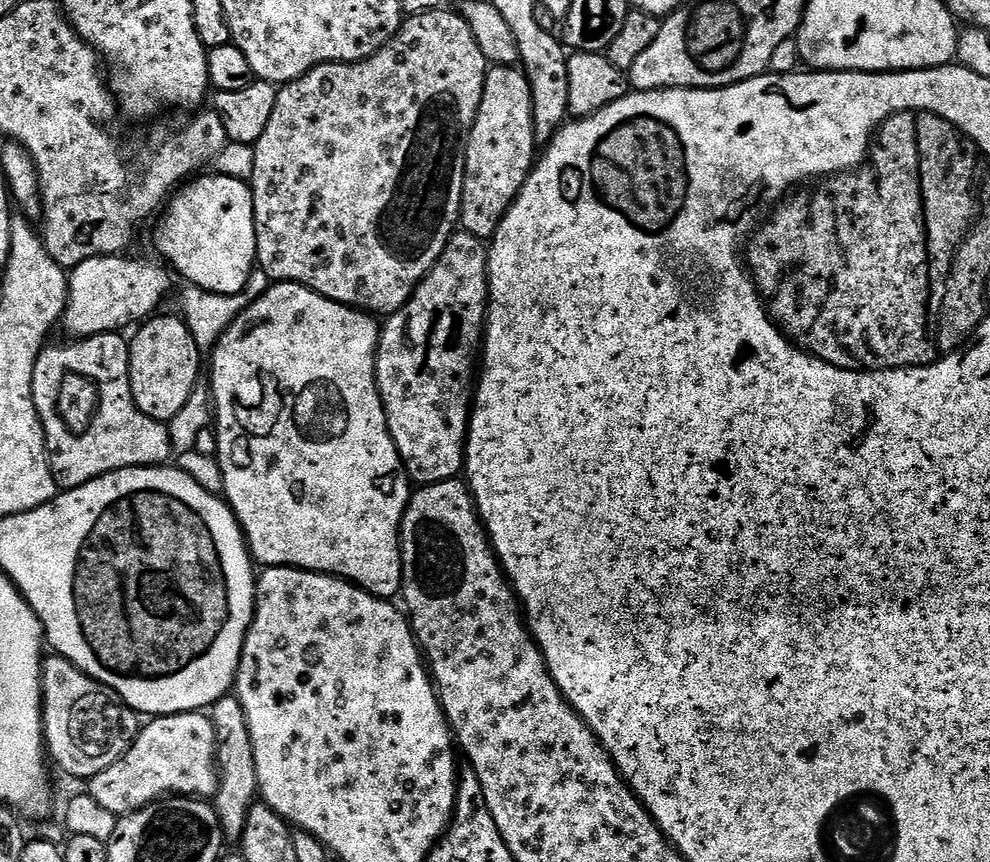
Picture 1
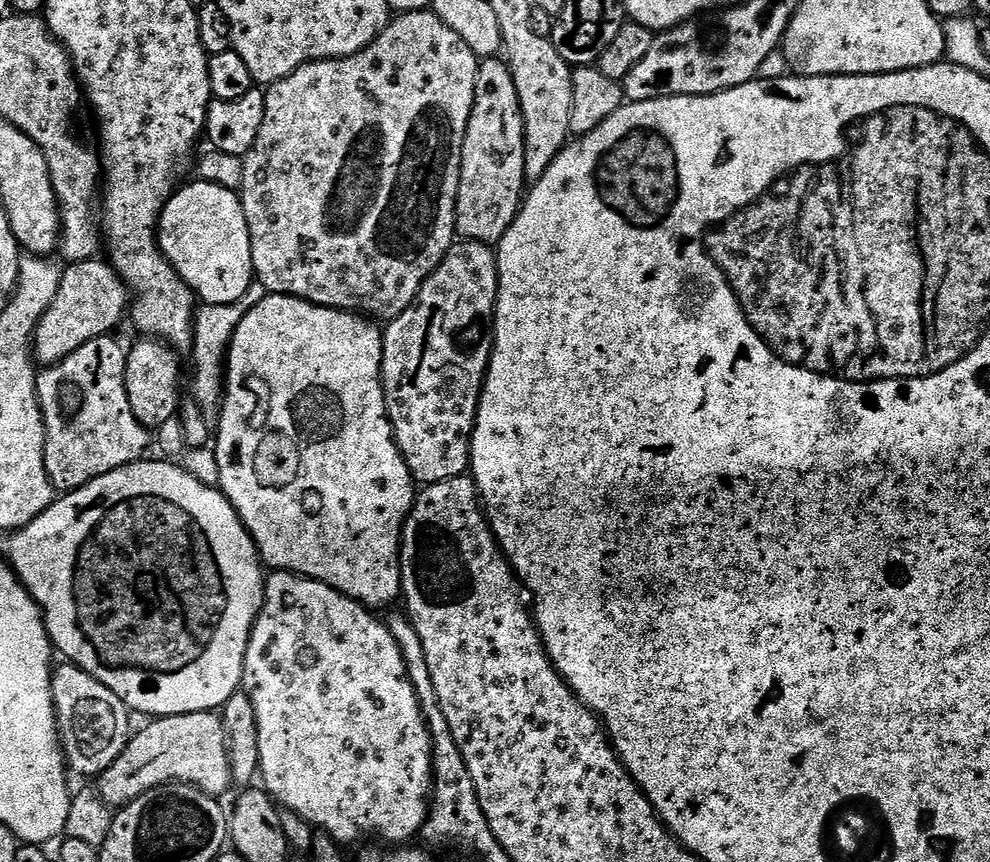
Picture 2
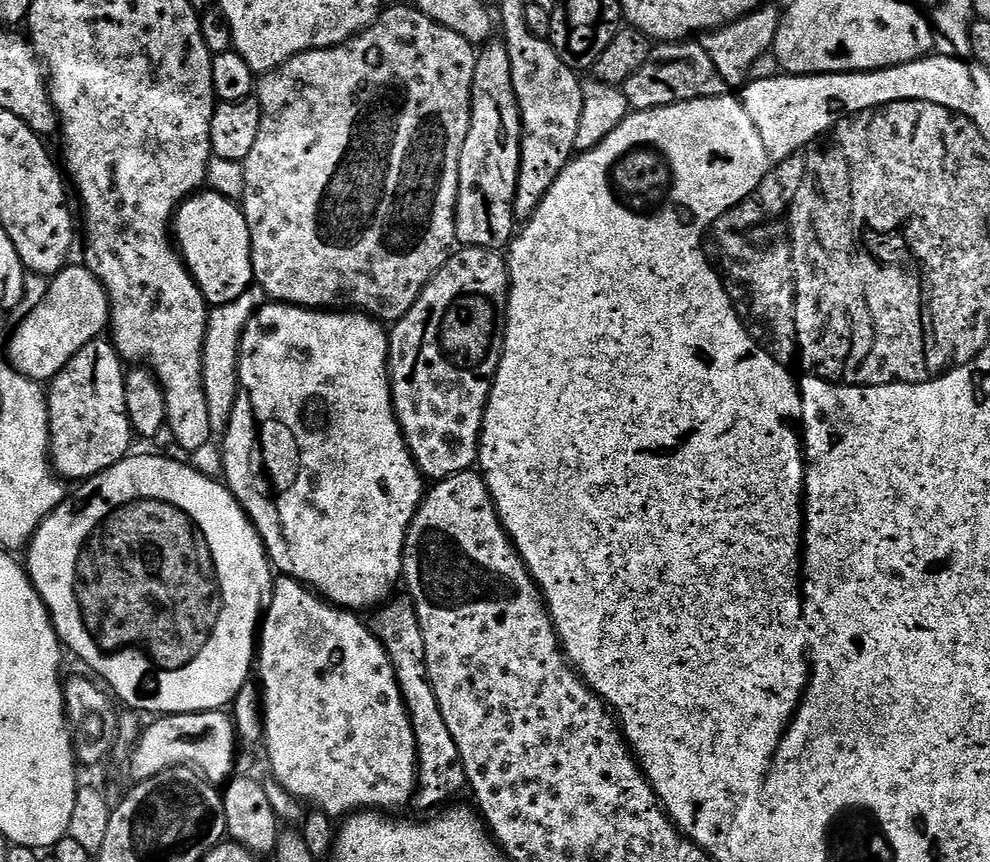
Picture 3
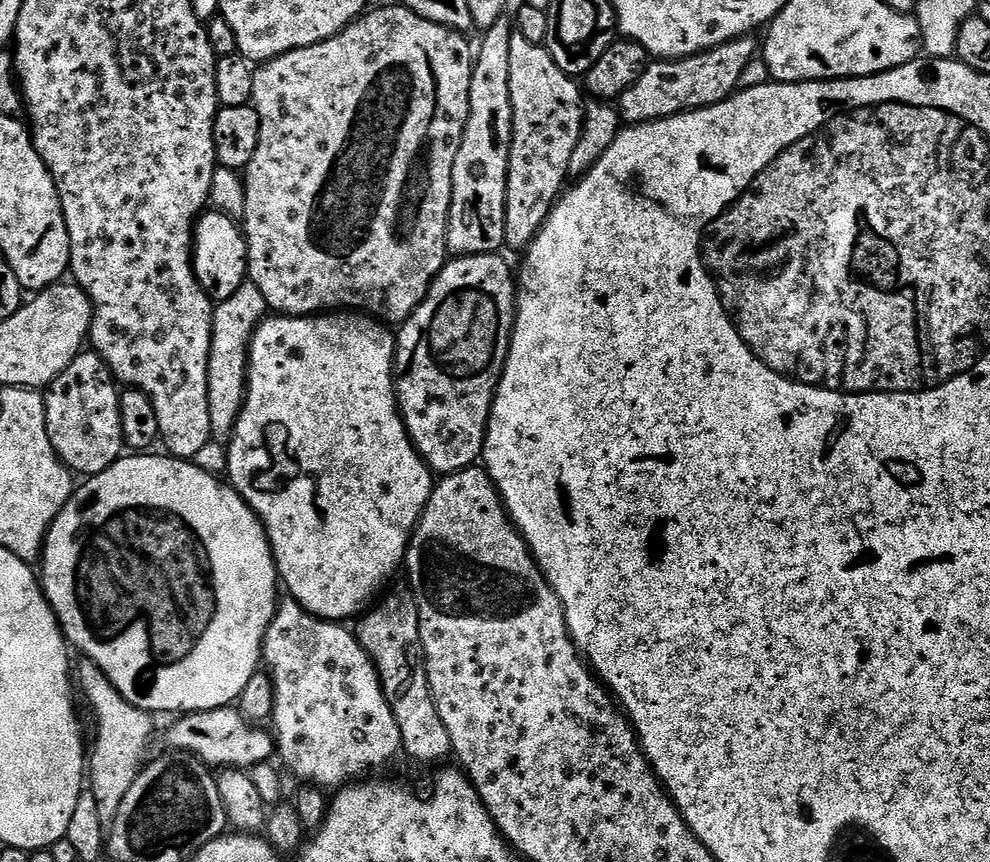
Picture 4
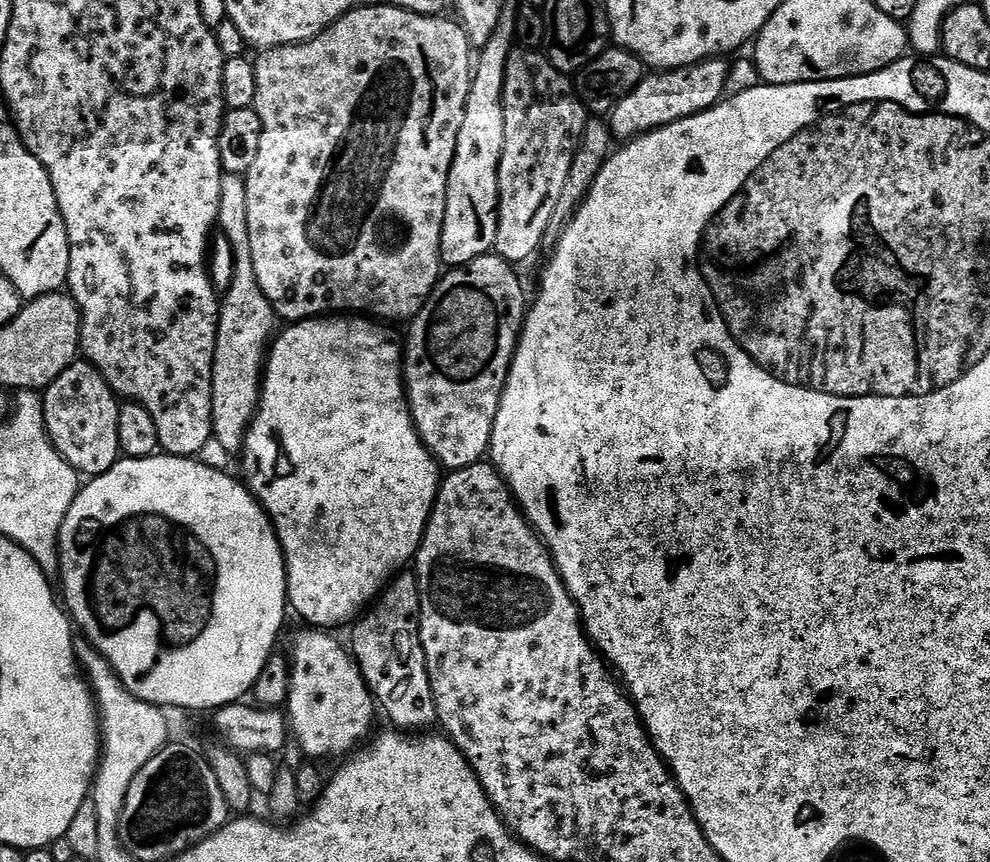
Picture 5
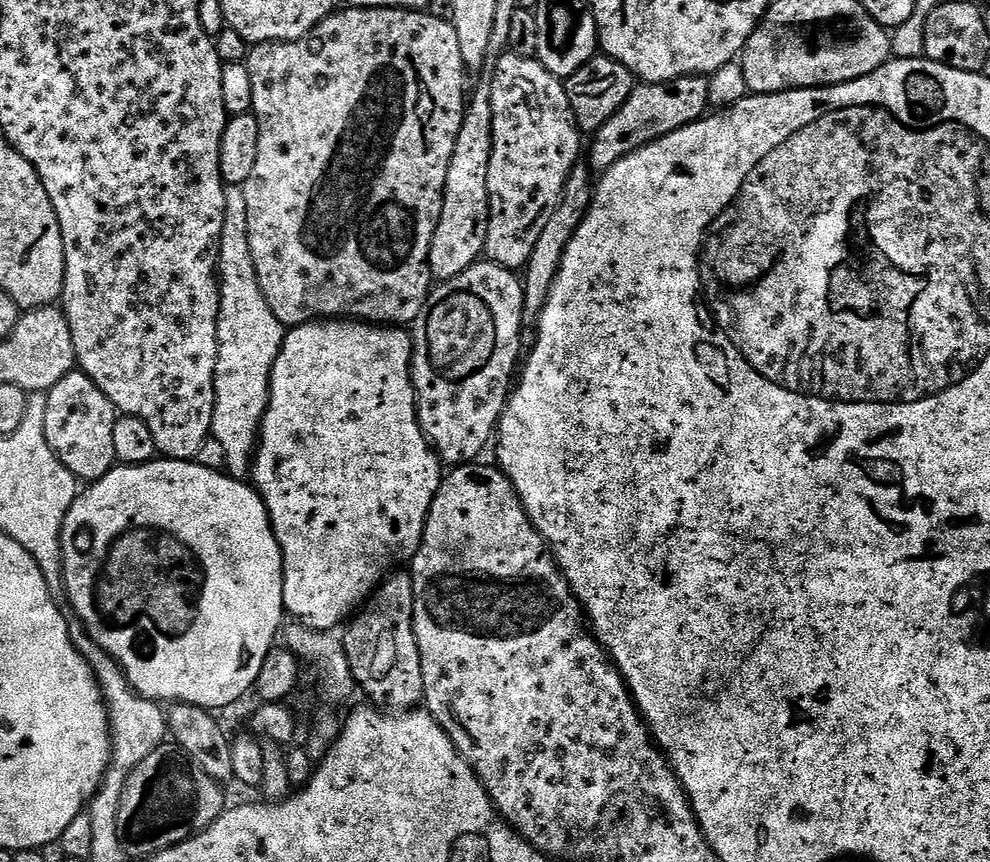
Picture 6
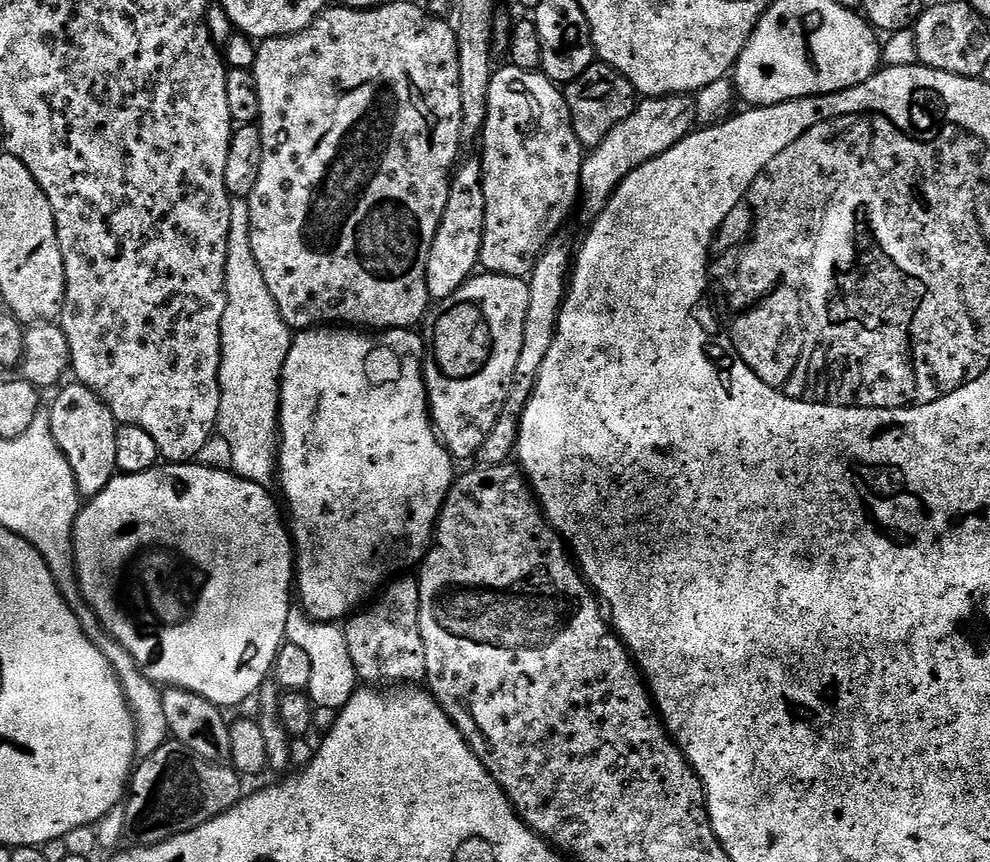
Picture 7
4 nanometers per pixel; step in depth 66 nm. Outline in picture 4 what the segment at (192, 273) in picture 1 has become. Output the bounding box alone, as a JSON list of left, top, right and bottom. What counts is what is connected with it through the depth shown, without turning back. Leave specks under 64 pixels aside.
[193,210,248,303]

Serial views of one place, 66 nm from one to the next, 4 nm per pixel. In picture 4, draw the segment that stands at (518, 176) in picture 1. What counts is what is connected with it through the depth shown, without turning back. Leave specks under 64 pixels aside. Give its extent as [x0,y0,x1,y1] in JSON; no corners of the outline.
[448,14,514,257]

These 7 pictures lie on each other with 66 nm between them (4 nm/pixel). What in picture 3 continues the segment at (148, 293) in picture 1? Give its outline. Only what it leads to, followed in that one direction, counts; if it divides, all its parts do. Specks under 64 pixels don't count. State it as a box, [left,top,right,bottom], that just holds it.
[8,266,110,382]

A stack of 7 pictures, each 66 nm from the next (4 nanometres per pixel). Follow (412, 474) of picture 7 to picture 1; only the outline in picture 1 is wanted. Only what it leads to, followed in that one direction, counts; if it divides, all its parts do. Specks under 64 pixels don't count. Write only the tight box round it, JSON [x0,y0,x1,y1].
[210,283,410,600]

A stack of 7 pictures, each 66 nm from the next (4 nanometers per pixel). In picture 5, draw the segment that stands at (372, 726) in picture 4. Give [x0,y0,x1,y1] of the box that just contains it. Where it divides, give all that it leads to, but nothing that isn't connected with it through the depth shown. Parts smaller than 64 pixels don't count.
[286,626,378,762]

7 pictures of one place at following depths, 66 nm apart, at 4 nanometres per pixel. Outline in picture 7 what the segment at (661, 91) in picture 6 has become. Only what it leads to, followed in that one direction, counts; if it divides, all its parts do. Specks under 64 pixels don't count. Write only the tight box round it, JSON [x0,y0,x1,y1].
[579,95,697,218]

